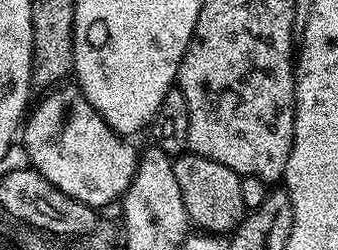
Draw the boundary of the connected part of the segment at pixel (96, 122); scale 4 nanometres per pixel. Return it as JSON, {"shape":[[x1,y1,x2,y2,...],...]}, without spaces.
{"shape":[[66,83,47,93,50,94,29,110,24,121,29,164,44,175,48,183,64,191,64,195,80,199,80,203,95,207,110,205,113,201,115,204,132,183,138,169,136,149,95,111,77,84]]}

